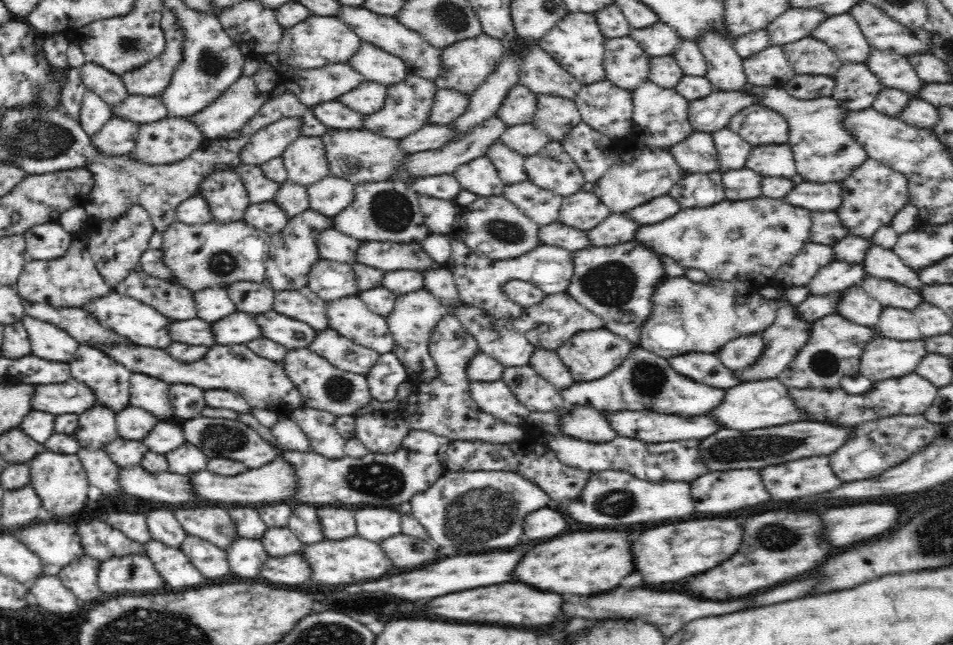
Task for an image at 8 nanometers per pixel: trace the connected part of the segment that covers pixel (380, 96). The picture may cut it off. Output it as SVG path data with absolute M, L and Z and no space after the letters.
M365 80L356 89L338 96L335 100L360 114L374 114L384 106L386 88L387 85Z

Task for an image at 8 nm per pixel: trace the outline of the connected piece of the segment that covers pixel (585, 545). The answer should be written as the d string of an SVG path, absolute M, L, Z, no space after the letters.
M574 532L572 536L542 542L526 552L516 568L514 580L532 584L534 588L558 594L598 594L620 586L620 582L634 574L634 558L630 552L632 540L626 532Z

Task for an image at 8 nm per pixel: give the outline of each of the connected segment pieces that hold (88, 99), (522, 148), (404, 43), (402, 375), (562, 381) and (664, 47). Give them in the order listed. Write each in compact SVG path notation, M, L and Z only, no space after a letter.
M86 89L77 117L81 127L89 134L96 134L113 117L110 105L96 93Z
M522 123L507 127L502 133L501 141L526 158L542 150L551 139L534 124Z
M341 5L338 8L338 12L336 12L336 17L342 23L346 23L362 41L375 44L378 48L402 59L406 63L409 74L420 75L422 78L427 78L431 81L441 74L441 49L424 41L420 33L408 29L402 23L398 23L395 17L385 17L364 7L348 5Z
M393 352L379 355L366 377L370 394L380 402L392 402L400 384L408 382L406 369Z
M536 348L530 362L528 362L538 374L542 374L545 378L554 384L556 388L568 388L570 384L574 384L575 380L568 374L568 368L562 364L562 359L558 358L556 351L547 348Z
M660 20L646 28L631 29L629 35L650 57L672 55L683 40L676 29Z

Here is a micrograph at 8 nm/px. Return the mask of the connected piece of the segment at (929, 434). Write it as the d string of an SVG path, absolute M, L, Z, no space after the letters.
M923 414L916 416L894 415L857 424L855 437L828 456L830 466L842 482L874 478L889 468L902 464L921 448L928 446L936 438L937 432L934 423L928 421Z

